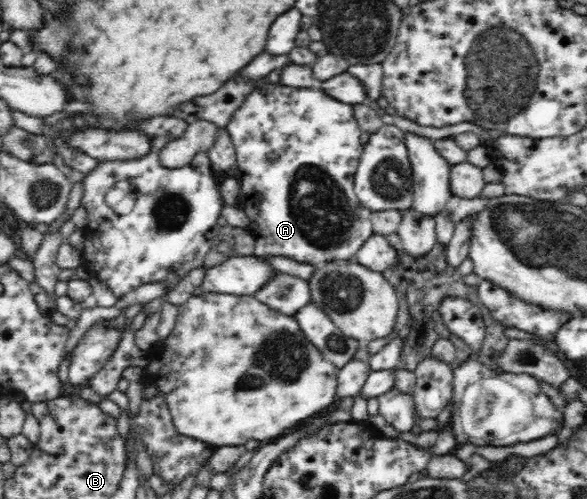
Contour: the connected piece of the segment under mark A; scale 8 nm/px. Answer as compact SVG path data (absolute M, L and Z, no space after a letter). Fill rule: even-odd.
M282 84L265 85L257 91L249 94L243 105L235 114L232 115L232 121L226 125L233 146L236 150L237 163L241 169L241 185L249 189L245 191L243 197L239 197L239 207L253 207L253 223L249 227L249 233L255 239L254 254L259 257L286 257L287 259L307 262L314 265L320 265L330 260L351 260L355 253L374 231L370 220L372 210L360 204L359 198L353 191L353 179L359 159L361 159L364 144L361 143L361 128L357 123L354 106L351 103L345 103L343 100L337 100L321 88L311 87L287 87Z

